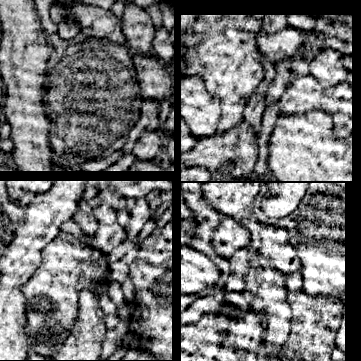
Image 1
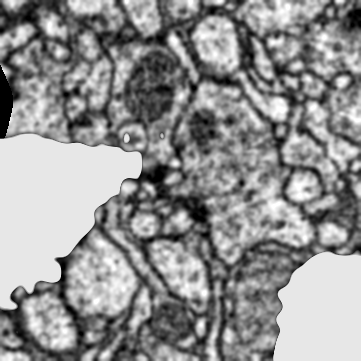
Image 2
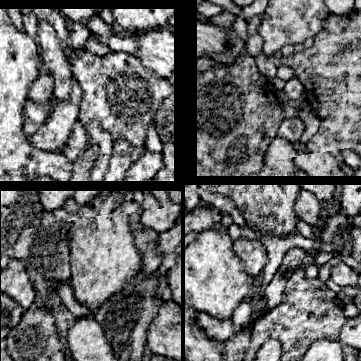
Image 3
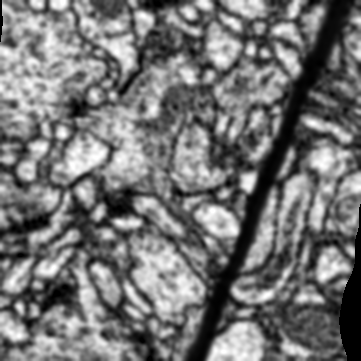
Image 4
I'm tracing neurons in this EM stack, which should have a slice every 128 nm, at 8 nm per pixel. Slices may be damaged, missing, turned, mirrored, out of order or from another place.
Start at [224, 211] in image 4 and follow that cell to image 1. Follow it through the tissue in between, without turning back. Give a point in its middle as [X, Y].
[327, 68]

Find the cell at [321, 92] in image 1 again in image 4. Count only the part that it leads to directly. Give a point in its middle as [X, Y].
[166, 277]

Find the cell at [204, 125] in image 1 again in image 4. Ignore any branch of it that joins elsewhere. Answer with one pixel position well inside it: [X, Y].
[231, 354]

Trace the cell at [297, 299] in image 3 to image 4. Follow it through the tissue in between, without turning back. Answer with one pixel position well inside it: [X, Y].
[82, 341]

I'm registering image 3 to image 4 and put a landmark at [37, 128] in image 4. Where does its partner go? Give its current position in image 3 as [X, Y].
[321, 128]

